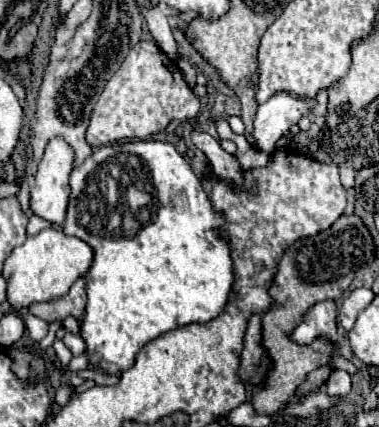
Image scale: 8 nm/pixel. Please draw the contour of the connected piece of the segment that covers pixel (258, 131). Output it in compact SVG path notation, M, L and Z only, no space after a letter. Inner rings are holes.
M279 92L267 102L259 104L253 120L253 140L257 150L271 154L275 142L295 124L305 112L313 108L311 98L291 98L287 92Z

